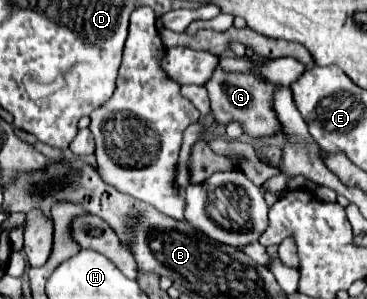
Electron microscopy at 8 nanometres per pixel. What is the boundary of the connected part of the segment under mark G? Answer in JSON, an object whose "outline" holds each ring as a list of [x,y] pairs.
{"outline":[[[216,66],[210,82],[204,86],[208,90],[214,118],[218,124],[228,124],[228,122],[242,122],[244,132],[248,136],[272,136],[280,132],[278,118],[272,108],[272,96],[274,96],[274,84],[260,82],[252,74],[240,74],[240,72],[224,72],[220,66]]]}

